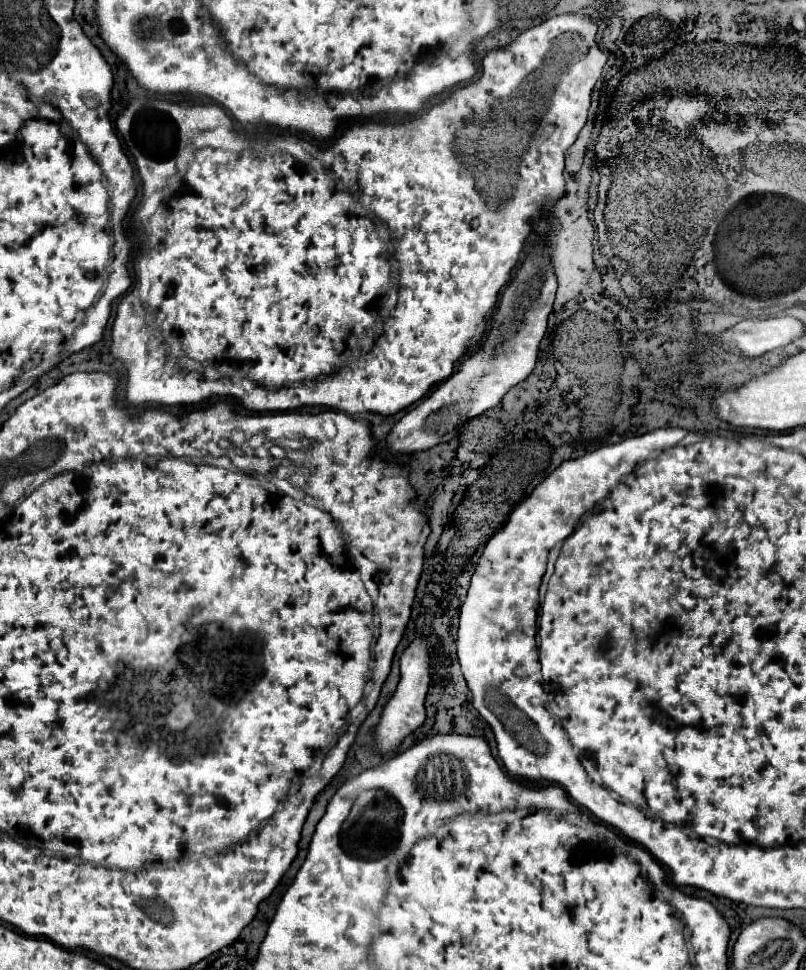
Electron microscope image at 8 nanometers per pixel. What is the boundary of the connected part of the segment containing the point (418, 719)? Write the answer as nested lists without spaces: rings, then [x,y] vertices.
[[[425,636],[415,638],[405,652],[401,654],[401,680],[399,686],[395,690],[395,694],[391,696],[391,700],[387,702],[381,722],[375,730],[375,750],[379,754],[393,750],[395,746],[399,746],[399,742],[411,734],[417,726],[423,724],[425,720],[425,696],[427,696],[427,688],[431,682],[431,658],[429,658],[429,640]]]

